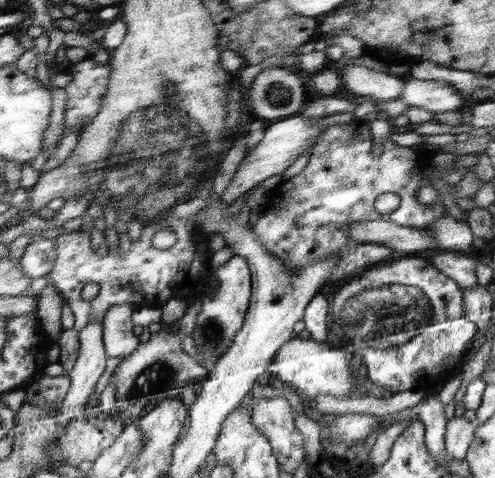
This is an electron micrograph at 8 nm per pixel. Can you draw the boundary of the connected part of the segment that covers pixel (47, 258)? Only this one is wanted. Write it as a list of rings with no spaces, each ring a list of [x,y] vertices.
[[[43,233],[32,240],[22,255],[21,266],[28,279],[47,277],[55,267],[55,241],[46,239]]]

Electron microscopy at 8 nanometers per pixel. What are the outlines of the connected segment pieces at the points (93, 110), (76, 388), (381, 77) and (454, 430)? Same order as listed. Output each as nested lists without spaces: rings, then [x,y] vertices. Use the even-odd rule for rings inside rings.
[[[90,57],[82,62],[71,64],[64,72],[72,76],[72,81],[64,88],[67,98],[64,113],[66,130],[75,126],[76,128],[84,128],[102,108],[103,96],[107,93],[112,70],[108,63],[104,66],[97,64]]]
[[[92,322],[91,325],[86,326],[84,330],[79,332],[78,337],[79,355],[70,371],[71,385],[63,403],[58,408],[58,416],[56,416],[56,422],[61,426],[62,432],[72,421],[87,412],[89,397],[94,392],[98,380],[102,378],[102,373],[106,368],[106,359],[108,358],[103,346],[102,324]]]
[[[344,64],[340,74],[341,85],[352,94],[371,96],[372,99],[398,100],[403,93],[404,80],[386,72],[374,72],[364,66]]]
[[[452,416],[447,421],[444,435],[446,453],[455,459],[464,459],[473,441],[476,424],[466,416]]]

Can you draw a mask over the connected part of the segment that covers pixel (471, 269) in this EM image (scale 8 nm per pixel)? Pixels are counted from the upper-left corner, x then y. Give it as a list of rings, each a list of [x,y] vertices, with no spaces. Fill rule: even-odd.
[[[445,251],[442,254],[436,254],[428,259],[428,262],[438,268],[442,274],[452,278],[462,290],[476,289],[478,287],[478,278],[476,278],[476,264],[468,255],[458,255]]]

